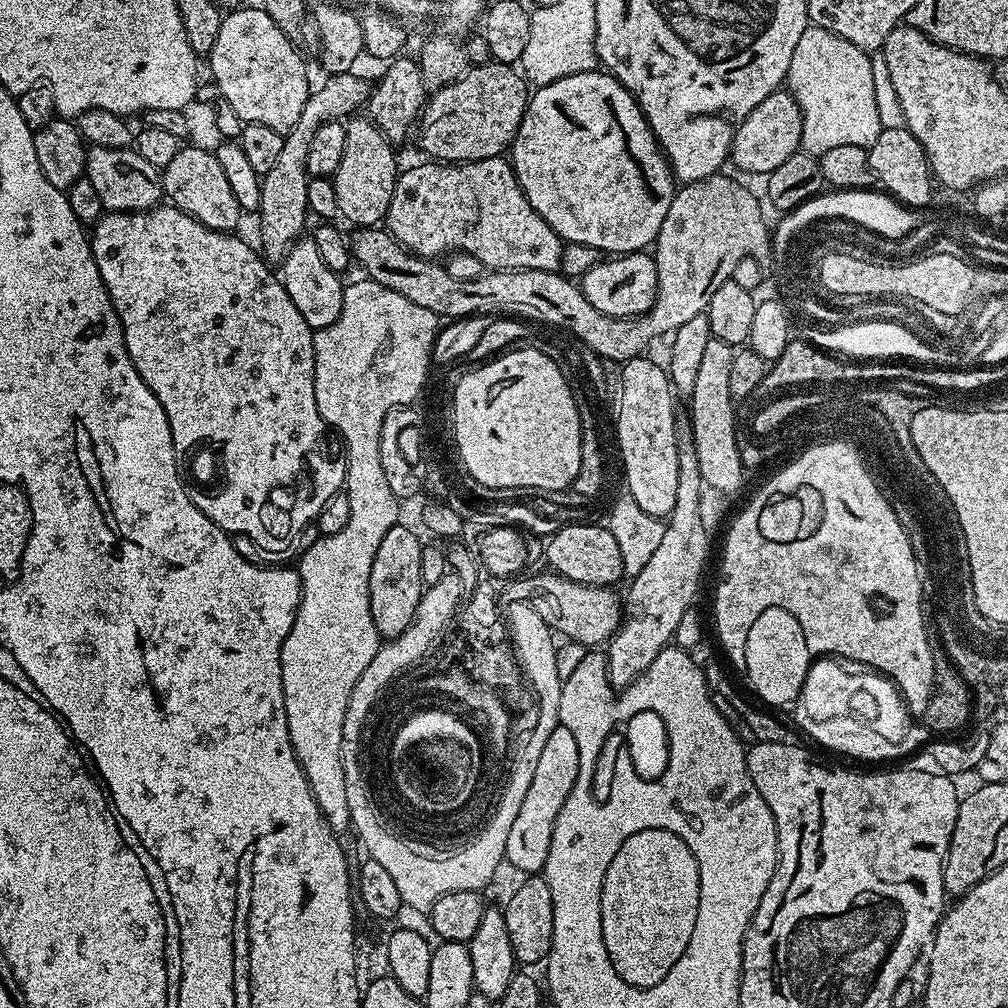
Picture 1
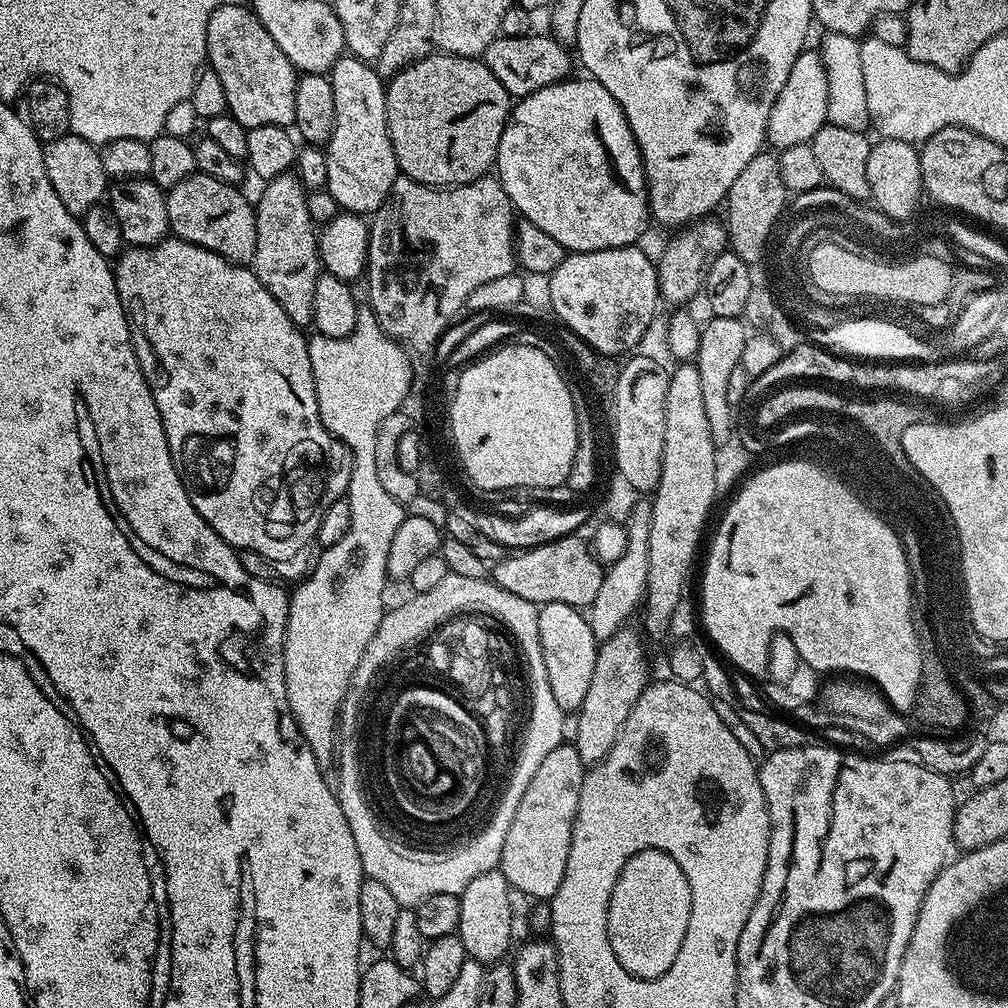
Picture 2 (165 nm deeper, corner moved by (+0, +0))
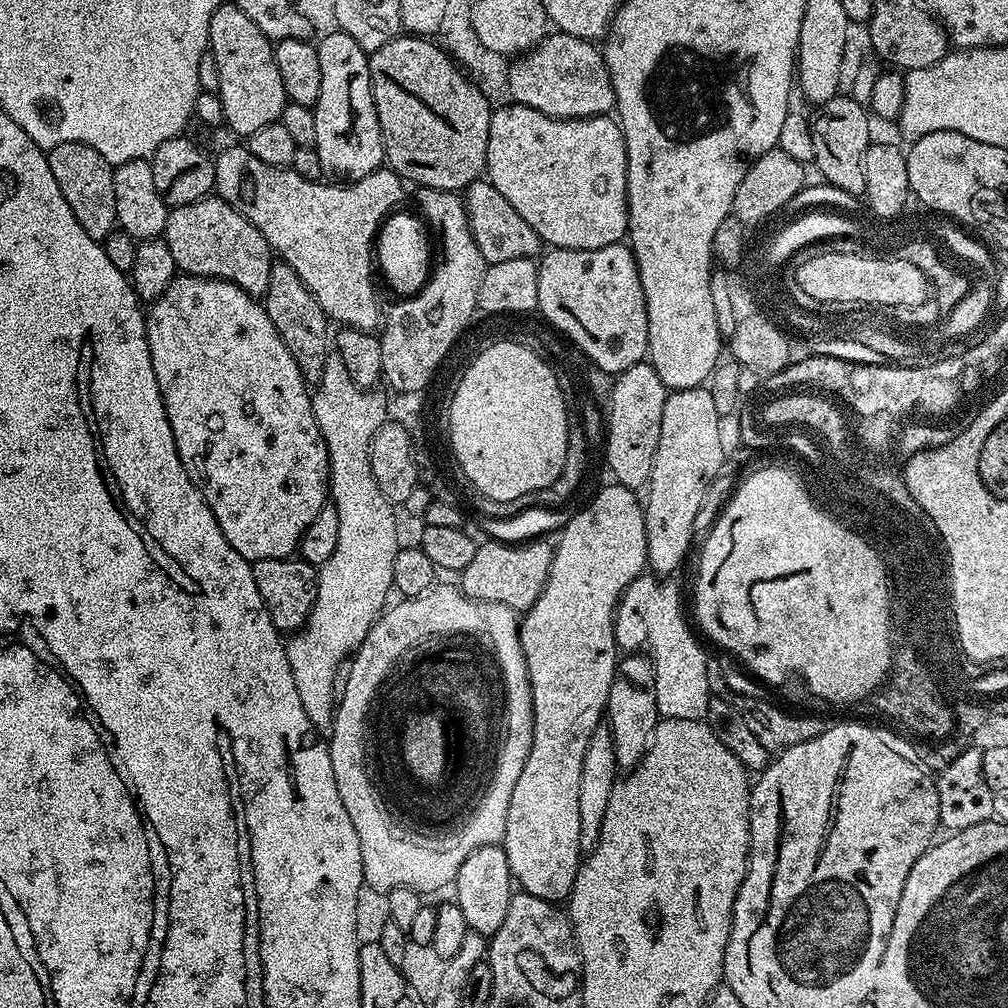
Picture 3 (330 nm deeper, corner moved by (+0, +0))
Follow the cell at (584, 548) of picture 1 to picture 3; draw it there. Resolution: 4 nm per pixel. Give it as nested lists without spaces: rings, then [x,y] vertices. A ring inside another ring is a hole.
[[[537,538],[531,542],[512,543],[489,539],[488,544],[481,543],[474,558],[470,558],[468,565],[459,573],[460,591],[475,600],[498,602],[517,610],[534,606],[538,594],[542,594],[546,586],[552,565],[554,548],[548,542],[547,539]]]

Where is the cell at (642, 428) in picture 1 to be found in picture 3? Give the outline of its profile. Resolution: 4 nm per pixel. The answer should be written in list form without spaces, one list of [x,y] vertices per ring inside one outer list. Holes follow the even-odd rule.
[[[651,363],[630,366],[615,377],[611,390],[610,411],[606,416],[606,453],[611,479],[623,488],[640,490],[650,478],[654,454],[658,450],[658,434],[662,430],[662,410],[669,389],[652,369]]]

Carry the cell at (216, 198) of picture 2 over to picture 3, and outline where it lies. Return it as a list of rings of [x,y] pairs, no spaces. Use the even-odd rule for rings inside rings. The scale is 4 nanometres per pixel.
[[[209,194],[203,200],[171,209],[162,238],[170,246],[170,254],[174,254],[174,262],[181,273],[229,280],[234,286],[257,298],[267,293],[274,253],[268,247],[264,235],[237,208],[220,199],[219,195]]]

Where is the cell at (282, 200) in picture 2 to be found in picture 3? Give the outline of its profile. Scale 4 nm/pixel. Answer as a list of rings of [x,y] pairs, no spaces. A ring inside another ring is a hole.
[[[276,262],[270,270],[270,286],[262,303],[264,313],[270,318],[270,322],[274,322],[274,330],[278,330],[282,342],[286,342],[286,350],[294,354],[294,362],[298,362],[306,383],[309,386],[319,385],[322,370],[330,355],[330,321],[322,306],[318,306],[314,294],[310,294],[302,278],[298,278],[290,265]]]

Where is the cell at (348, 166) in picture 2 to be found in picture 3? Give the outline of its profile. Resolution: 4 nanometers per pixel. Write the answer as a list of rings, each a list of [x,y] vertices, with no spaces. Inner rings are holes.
[[[342,31],[325,32],[319,37],[316,44],[318,50],[318,66],[322,66],[322,90],[318,94],[318,102],[314,106],[314,134],[316,135],[316,143],[314,145],[318,158],[322,162],[325,173],[329,177],[335,178],[340,182],[351,182],[353,180],[361,180],[366,178],[371,172],[377,172],[385,163],[384,143],[382,142],[382,134],[378,126],[378,114],[374,110],[374,98],[372,97],[372,87],[370,86],[370,66],[368,65],[369,53],[362,50],[362,46],[358,46],[358,42],[354,42],[354,38],[350,38],[350,34]]]

